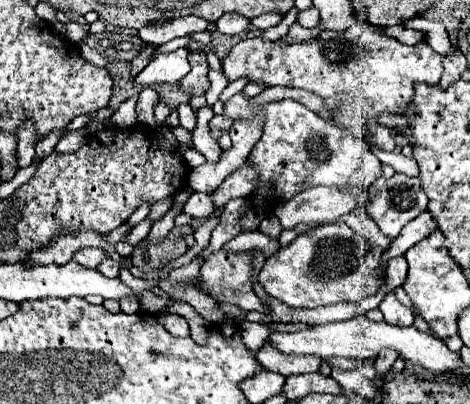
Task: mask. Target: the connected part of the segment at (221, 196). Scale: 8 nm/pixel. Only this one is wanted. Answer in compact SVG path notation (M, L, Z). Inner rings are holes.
M246 163L240 169L236 169L236 173L232 173L222 185L220 189L216 189L212 193L212 203L216 207L216 211L220 211L230 199L234 197L248 197L254 191L256 185L256 171Z

